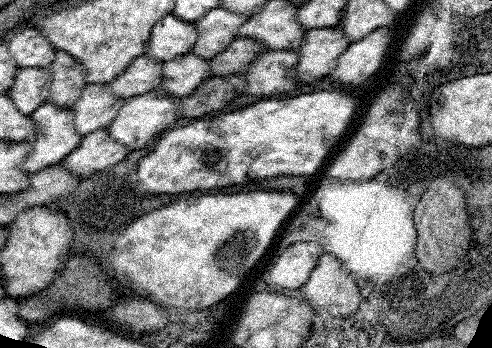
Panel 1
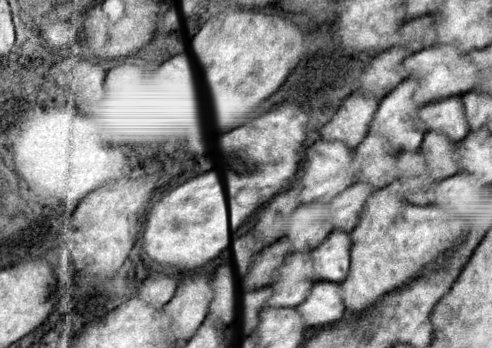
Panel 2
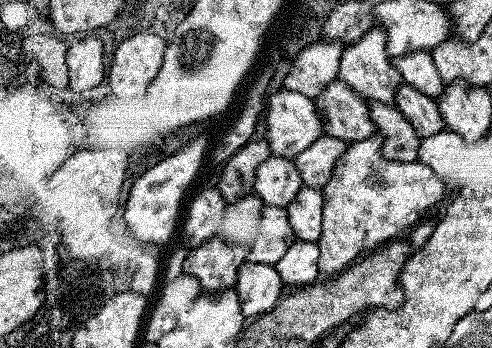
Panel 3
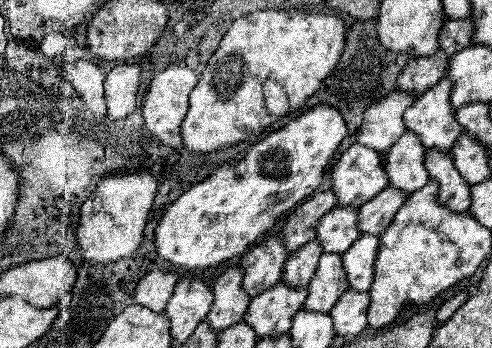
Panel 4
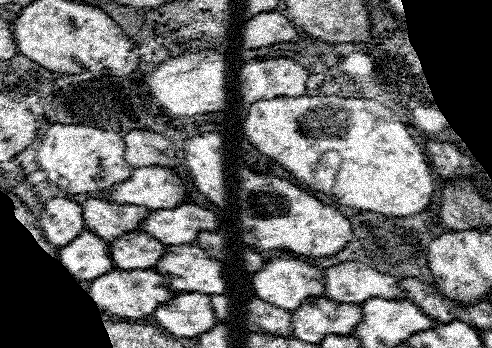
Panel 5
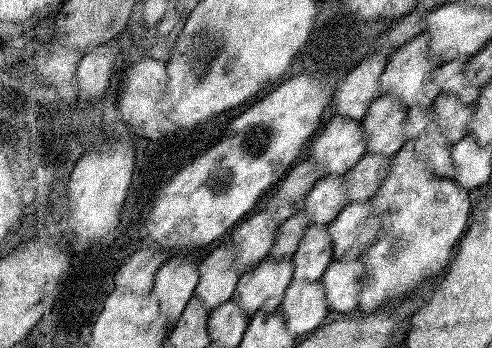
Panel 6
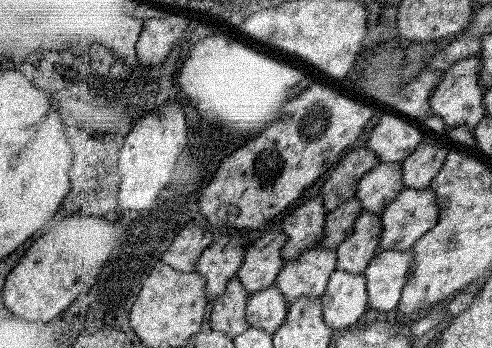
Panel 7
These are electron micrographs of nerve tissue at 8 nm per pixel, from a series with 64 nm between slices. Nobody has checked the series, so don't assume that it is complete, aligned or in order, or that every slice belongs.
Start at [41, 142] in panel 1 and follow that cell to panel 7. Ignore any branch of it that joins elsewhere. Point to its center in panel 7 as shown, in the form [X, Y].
[458, 98]

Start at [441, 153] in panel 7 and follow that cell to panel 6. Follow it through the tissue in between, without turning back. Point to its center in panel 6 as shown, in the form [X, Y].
[361, 182]

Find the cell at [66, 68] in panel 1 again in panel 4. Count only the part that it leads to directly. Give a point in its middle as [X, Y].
[454, 194]

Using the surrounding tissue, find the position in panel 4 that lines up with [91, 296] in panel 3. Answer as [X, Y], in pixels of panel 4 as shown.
[98, 314]

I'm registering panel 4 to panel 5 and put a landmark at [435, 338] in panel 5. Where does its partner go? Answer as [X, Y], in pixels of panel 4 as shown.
[469, 79]

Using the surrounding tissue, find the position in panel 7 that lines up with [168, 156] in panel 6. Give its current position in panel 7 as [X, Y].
[218, 137]

